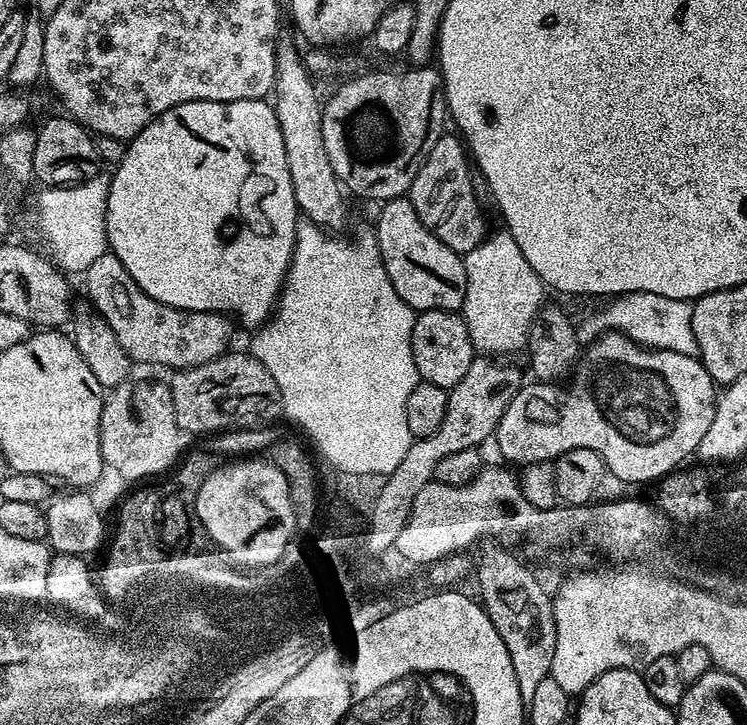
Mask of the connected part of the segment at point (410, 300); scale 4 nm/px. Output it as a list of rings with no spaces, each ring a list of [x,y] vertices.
[[[399,196],[379,205],[374,231],[386,274],[398,292],[416,314],[426,311],[459,313],[466,298],[466,266],[463,255],[446,246],[418,218],[411,200]]]

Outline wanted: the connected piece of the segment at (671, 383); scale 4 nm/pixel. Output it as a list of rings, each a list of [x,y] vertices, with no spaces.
[[[606,332],[599,338],[592,341],[583,349],[582,355],[579,357],[578,363],[575,365],[574,371],[571,373],[570,381],[572,385],[568,389],[560,388],[556,382],[531,382],[525,383],[520,391],[516,393],[516,397],[510,402],[510,406],[506,410],[506,414],[502,414],[502,418],[496,427],[496,435],[494,444],[500,447],[500,452],[505,456],[509,465],[520,464],[519,466],[527,466],[529,464],[543,464],[545,462],[555,461],[557,456],[561,456],[563,452],[569,452],[575,448],[585,448],[586,450],[594,450],[606,462],[606,466],[610,466],[610,470],[618,479],[624,481],[625,485],[644,484],[647,480],[656,482],[661,477],[667,475],[673,469],[679,469],[695,453],[698,445],[702,442],[702,438],[706,434],[706,430],[710,430],[710,422],[716,413],[716,401],[718,399],[718,388],[714,383],[710,373],[704,369],[703,364],[694,356],[686,354],[678,354],[670,350],[658,350],[657,348],[642,348],[635,344],[629,336],[624,336],[620,332]]]

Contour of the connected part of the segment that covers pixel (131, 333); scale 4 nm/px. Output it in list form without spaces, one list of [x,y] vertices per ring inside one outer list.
[[[111,250],[102,258],[94,261],[82,274],[84,288],[88,291],[87,299],[91,307],[99,312],[106,322],[110,322],[110,330],[118,337],[122,350],[137,365],[161,364],[167,370],[179,370],[202,366],[214,358],[229,351],[234,324],[222,312],[191,312],[178,310],[174,306],[166,306],[166,302],[158,302],[150,298],[130,278],[126,266],[118,262]]]

